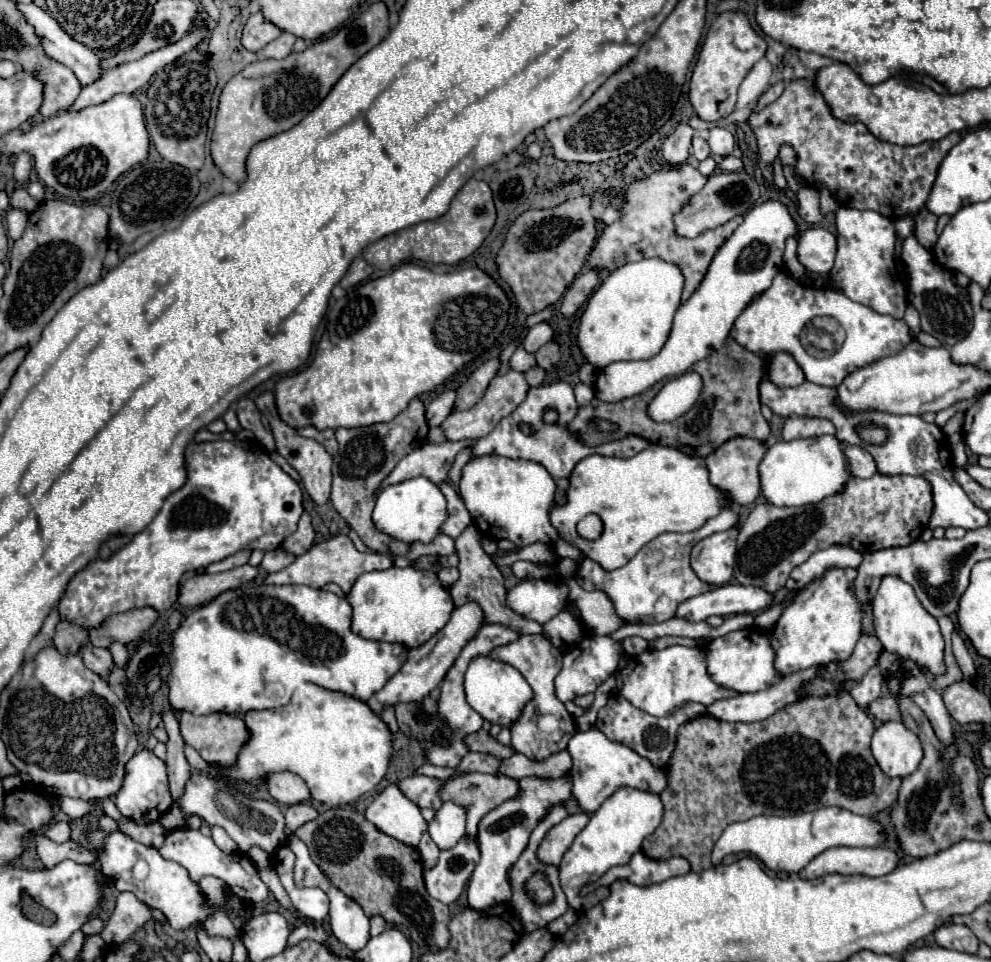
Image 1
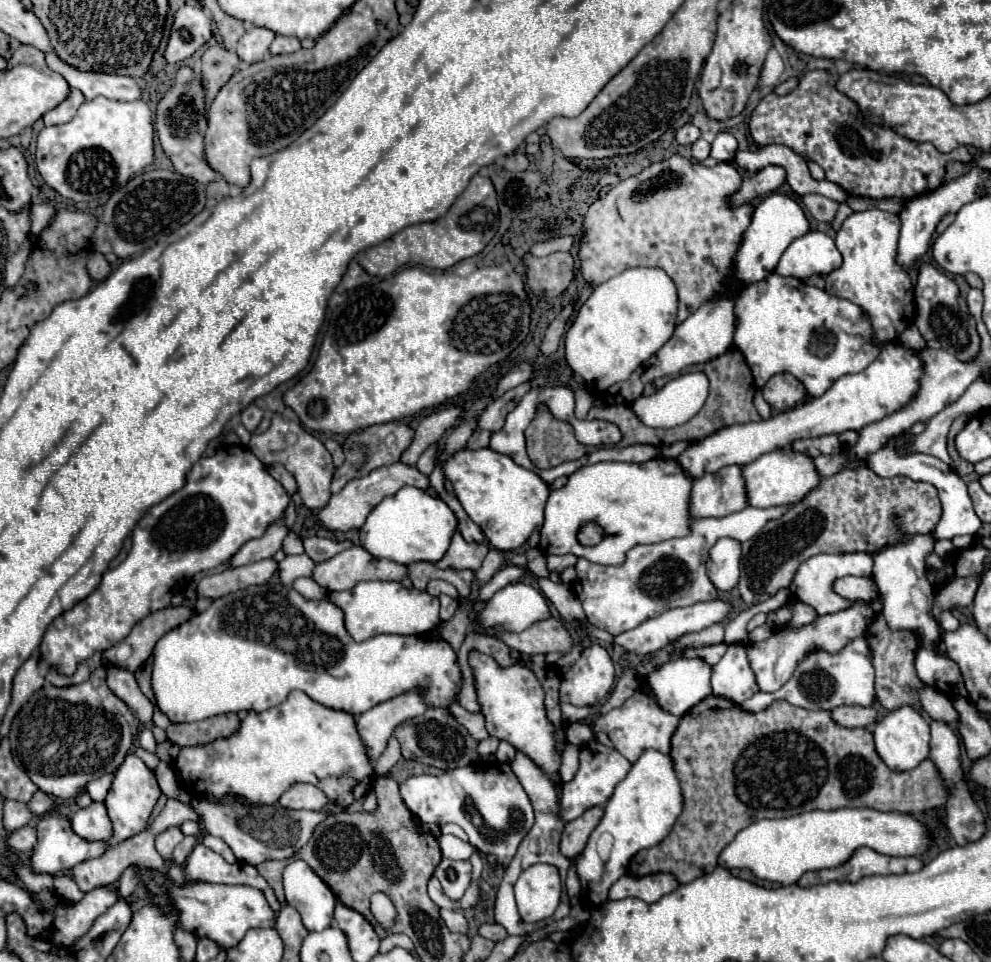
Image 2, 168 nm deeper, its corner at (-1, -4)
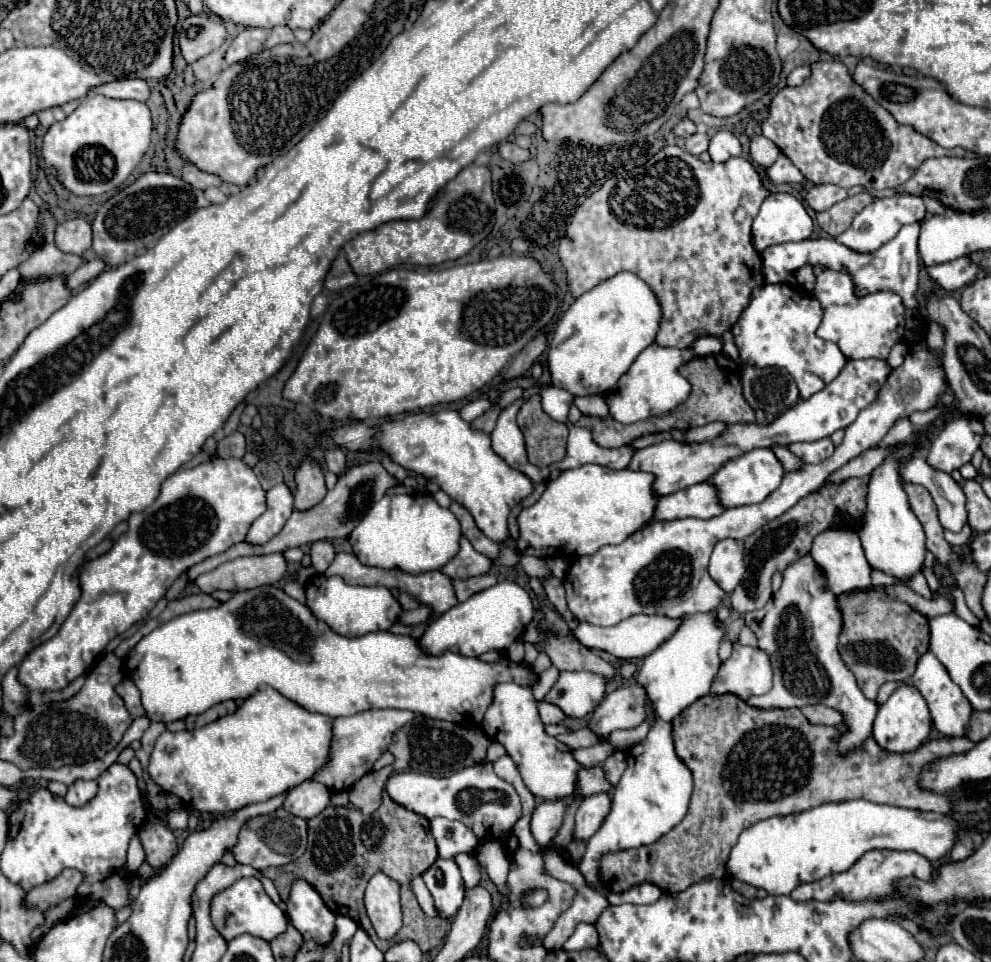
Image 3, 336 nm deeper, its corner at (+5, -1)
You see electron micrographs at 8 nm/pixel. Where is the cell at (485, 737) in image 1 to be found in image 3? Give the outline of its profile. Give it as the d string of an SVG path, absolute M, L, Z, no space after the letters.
M416 715L396 737L392 737L392 745L388 751L394 755L394 769L396 771L420 771L430 773L434 777L444 777L460 771L462 767L478 765L486 761L486 749L490 739L480 729L470 729L464 725L452 725L450 721L436 721L432 717Z

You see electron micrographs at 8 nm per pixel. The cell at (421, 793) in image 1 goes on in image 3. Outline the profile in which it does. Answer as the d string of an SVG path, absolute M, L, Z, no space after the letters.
M490 761L464 767L450 777L432 777L412 771L394 773L386 781L386 791L392 801L426 819L446 817L452 821L460 821L468 825L476 833L476 837L484 839L500 839L504 833L512 831L522 813L518 793L512 789L512 785L508 785L508 781L500 779L494 773L494 765Z

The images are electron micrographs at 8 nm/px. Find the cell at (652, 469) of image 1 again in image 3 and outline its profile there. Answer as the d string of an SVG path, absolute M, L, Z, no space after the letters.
M592 463L562 471L558 479L546 485L544 493L532 507L522 509L518 517L518 551L522 555L532 553L546 559L592 555L604 545L620 545L652 521L656 501L658 497L652 497L652 477L644 471L614 471Z

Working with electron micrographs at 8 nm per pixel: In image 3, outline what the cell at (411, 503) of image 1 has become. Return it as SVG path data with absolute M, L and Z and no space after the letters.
M384 495L350 533L354 555L364 565L402 569L406 573L434 571L458 553L460 523L450 509L442 509L432 495Z

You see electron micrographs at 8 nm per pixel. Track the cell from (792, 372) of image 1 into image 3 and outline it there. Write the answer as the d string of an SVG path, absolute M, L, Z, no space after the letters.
M744 367L742 389L746 401L754 409L762 409L772 415L780 415L800 401L800 393L794 379L786 369L780 367Z

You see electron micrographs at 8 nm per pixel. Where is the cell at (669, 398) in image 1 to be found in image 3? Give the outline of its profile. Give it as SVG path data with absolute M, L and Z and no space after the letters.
M656 343L646 347L630 365L628 373L620 377L616 387L606 393L612 417L616 417L616 421L620 423L636 423L646 421L648 417L662 417L676 411L688 399L688 393L691 391L690 381L678 375L676 369L694 357L696 355L690 349L660 347Z

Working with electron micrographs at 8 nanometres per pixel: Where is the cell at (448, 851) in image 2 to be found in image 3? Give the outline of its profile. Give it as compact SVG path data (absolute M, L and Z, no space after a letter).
M460 853L460 857L456 857L456 865L462 871L466 887L478 885L478 881L480 881L480 865L478 865L478 861L476 861L476 857L472 853Z

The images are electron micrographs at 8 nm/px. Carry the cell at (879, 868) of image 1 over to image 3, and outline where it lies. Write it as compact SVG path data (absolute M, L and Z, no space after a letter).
M868 851L864 853L856 865L852 865L852 869L844 871L844 873L834 873L828 875L820 881L812 881L812 883L800 883L790 897L794 901L808 901L808 899L816 899L816 901L828 901L834 899L836 895L842 895L848 901L864 901L864 899L884 899L894 891L894 881L900 877L918 877L918 879L930 879L932 877L932 863L914 853L914 851Z

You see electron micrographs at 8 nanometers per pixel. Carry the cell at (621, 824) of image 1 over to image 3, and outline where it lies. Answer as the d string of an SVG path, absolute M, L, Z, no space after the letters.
M658 719L648 737L630 749L628 767L612 791L612 809L600 829L586 841L586 853L578 865L586 883L592 887L604 887L600 885L600 857L604 853L650 845L678 825L688 811L690 793L692 773L674 751L672 725Z

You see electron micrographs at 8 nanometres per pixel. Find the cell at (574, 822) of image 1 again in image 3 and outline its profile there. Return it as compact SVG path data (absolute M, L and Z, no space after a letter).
M596 793L596 795L586 797L576 811L576 825L574 825L572 839L588 841L598 831L602 821L606 819L606 815L610 811L610 803L612 801L610 801L608 793Z

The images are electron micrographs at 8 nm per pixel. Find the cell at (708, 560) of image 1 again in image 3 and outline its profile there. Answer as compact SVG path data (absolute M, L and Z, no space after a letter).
M722 539L716 543L710 565L708 565L710 577L724 589L726 593L734 591L734 587L740 583L744 575L744 547L738 539Z

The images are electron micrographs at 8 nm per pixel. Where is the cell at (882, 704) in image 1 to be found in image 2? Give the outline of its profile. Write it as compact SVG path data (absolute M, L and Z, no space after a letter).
M838 706L832 710L832 720L844 728L864 728L876 722L876 710L862 706Z

